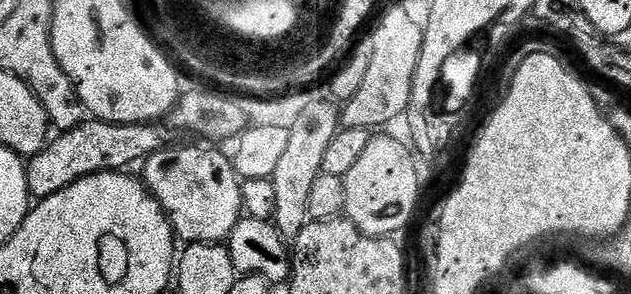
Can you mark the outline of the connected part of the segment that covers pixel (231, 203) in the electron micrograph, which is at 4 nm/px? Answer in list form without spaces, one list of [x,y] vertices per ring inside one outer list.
[[[166,147],[143,163],[142,178],[149,192],[160,203],[166,217],[172,224],[174,234],[186,244],[207,242],[220,244],[228,240],[229,232],[234,229],[243,216],[241,180],[233,167],[232,158],[215,150],[215,147]]]

